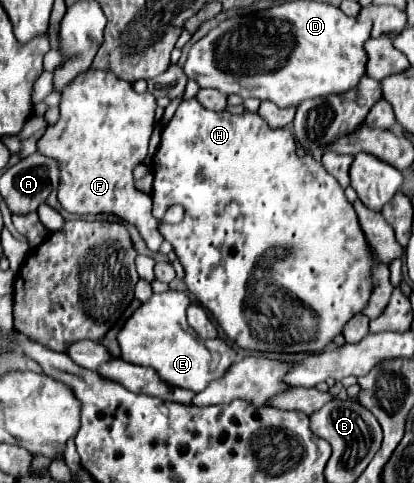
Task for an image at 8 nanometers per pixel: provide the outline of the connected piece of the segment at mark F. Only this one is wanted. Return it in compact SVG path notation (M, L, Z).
M85 70L69 86L65 86L61 96L61 118L47 126L43 138L37 142L37 150L49 158L55 158L61 168L61 184L59 184L59 202L67 212L89 216L89 214L115 214L117 218L133 224L141 238L145 240L151 252L157 252L163 236L157 230L157 220L151 214L153 202L151 196L139 192L133 186L133 168L143 162L147 156L147 146L151 138L151 130L155 124L155 96L151 92L137 94L133 86L105 70Z

